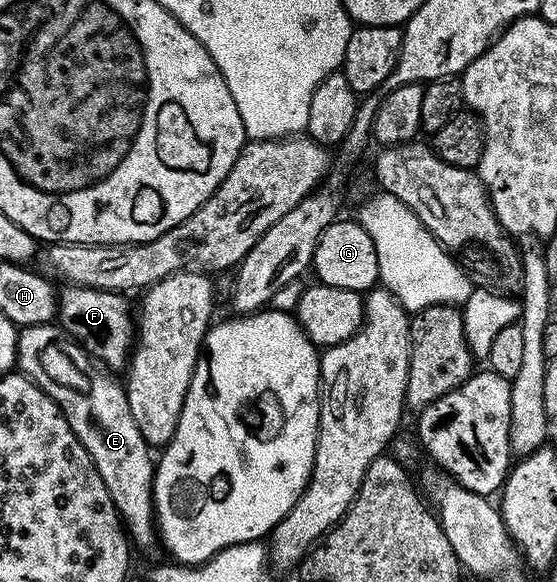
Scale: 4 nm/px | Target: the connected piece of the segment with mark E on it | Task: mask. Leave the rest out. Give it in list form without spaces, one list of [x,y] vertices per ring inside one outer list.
[[[52,322],[26,326],[17,333],[16,360],[25,378],[60,403],[70,428],[90,452],[129,539],[144,550],[157,545],[156,505],[152,502],[154,454],[142,432],[138,432],[138,424],[134,424],[128,392],[121,379],[119,382],[119,377],[97,365],[63,326]]]

